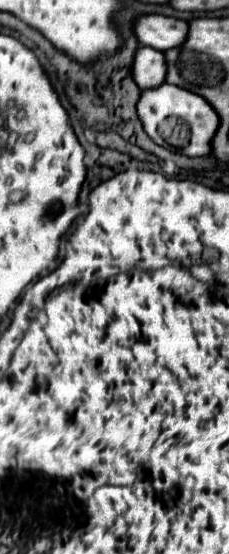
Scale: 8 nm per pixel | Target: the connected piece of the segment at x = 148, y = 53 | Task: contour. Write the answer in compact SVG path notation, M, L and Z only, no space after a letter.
M148 46L138 48L132 76L134 76L136 84L140 86L140 90L158 88L158 84L164 84L164 74L166 74L164 64L166 64L164 52L148 48Z

